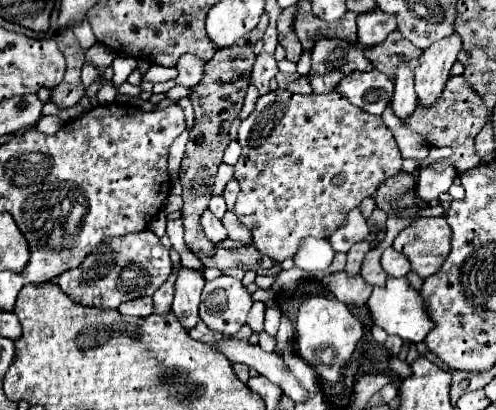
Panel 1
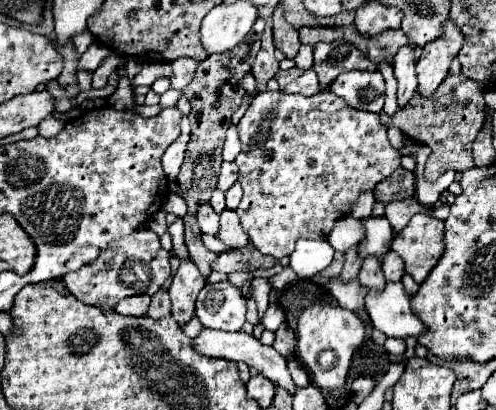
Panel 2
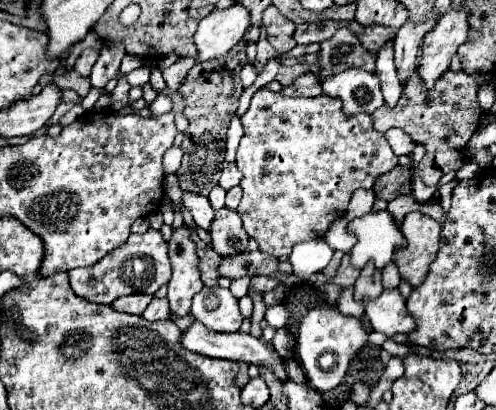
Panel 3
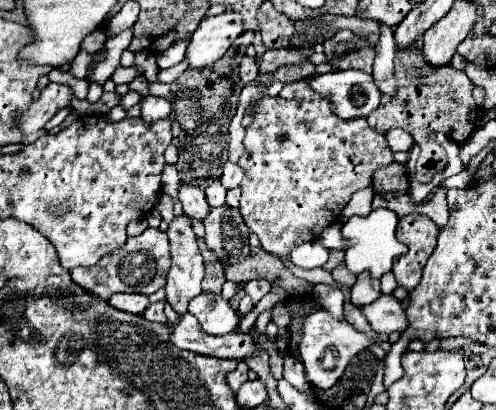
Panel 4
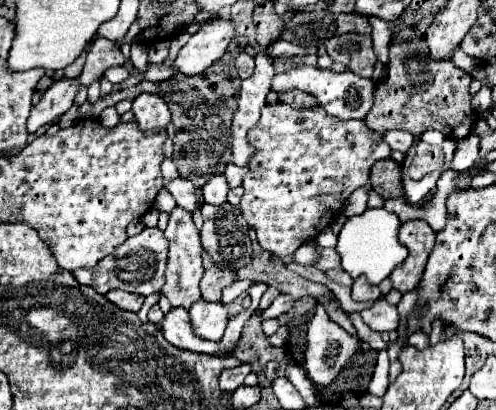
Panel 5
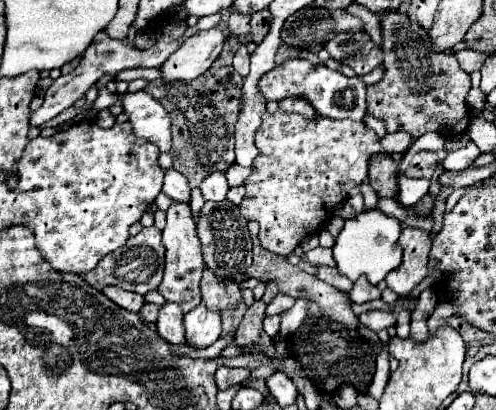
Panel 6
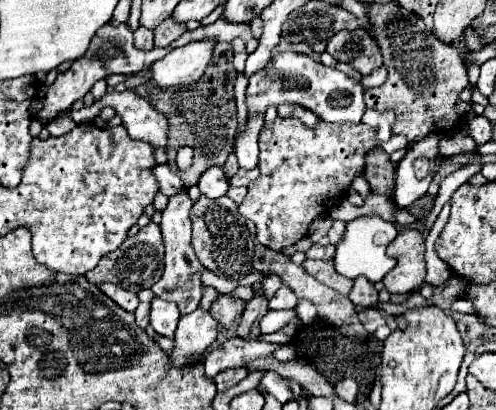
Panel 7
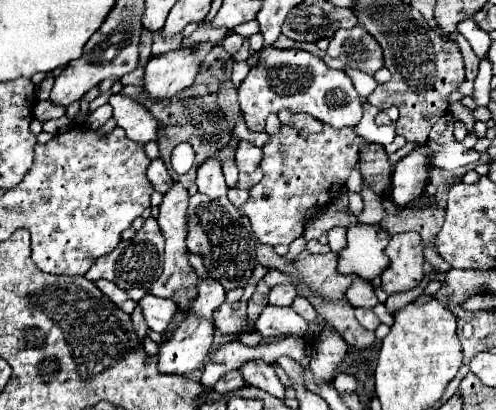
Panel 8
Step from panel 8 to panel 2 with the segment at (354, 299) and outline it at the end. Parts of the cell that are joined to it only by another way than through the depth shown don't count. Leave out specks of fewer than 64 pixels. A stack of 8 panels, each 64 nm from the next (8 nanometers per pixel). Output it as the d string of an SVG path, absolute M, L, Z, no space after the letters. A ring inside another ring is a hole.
M366 256L366 258L364 258L364 264L362 264L362 270L360 270L358 280L360 280L360 284L366 286L366 288L384 290L386 278L384 278L384 272L382 272L382 266L380 266L380 260L378 260L376 256Z

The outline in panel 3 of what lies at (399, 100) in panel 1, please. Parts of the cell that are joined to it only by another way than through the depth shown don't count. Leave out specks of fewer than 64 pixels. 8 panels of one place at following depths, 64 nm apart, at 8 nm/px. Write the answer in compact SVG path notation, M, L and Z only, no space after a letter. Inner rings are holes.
M404 24L396 32L394 40L394 62L396 62L396 72L400 78L400 84L406 86L410 76L416 70L418 64L418 46L422 44L422 38L428 28L434 28L434 24L424 24L424 28L412 28L412 24Z

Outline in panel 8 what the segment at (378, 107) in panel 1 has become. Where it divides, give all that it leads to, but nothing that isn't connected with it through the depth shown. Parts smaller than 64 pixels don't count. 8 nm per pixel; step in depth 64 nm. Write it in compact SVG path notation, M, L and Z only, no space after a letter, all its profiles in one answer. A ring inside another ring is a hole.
M262 50L260 64L252 68L238 90L240 108L252 132L264 132L264 122L270 112L288 108L292 112L306 112L334 128L356 126L362 118L362 98L352 80L342 70L332 70L322 58L304 50Z

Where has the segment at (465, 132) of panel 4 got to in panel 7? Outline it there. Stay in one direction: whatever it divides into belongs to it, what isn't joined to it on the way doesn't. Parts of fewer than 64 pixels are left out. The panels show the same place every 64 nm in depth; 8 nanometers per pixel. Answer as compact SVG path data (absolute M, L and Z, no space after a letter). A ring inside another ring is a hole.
M396 2L370 4L368 8L388 78L382 86L364 92L366 106L378 112L392 110L396 114L392 132L408 136L410 142L418 142L430 132L452 132L458 122L462 122L462 116L456 112L456 104L460 102L458 96L470 84L458 48L440 44L416 14L404 10Z

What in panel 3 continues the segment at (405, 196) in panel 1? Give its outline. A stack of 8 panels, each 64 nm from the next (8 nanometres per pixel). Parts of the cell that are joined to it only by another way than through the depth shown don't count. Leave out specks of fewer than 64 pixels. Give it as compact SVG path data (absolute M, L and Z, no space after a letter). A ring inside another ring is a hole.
M396 166L392 172L386 172L376 180L374 194L386 202L404 194L412 194L412 170L406 166Z

